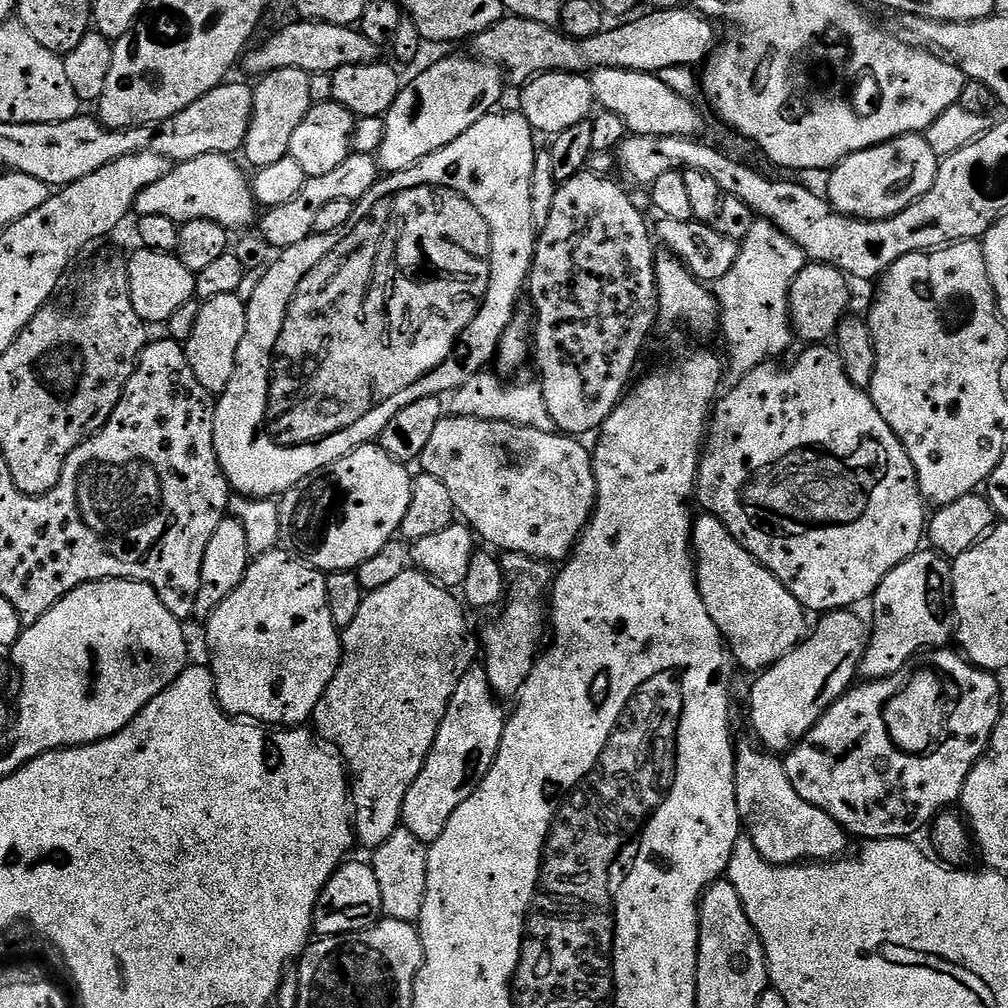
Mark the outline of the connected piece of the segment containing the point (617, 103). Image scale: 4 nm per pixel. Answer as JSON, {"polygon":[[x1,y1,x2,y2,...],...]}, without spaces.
{"polygon":[[597,68,591,73,592,89,597,105,610,114,618,114,633,136,685,136,696,138,704,128,704,120,693,101,666,86,654,72]]}

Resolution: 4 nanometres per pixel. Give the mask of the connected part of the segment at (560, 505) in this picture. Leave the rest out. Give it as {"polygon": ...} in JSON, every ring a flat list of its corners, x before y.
{"polygon":[[445,415,444,419,434,426,434,431,430,433,430,438,426,442,426,450,422,450,418,461,419,471,425,476,438,478,442,486,446,486,450,493,450,502,454,502,459,519,469,525,481,541,485,540,493,549,500,548,501,553,516,552,520,556,535,558,540,560,560,560,564,562,573,555,577,540,580,539,588,521,592,519,592,511,596,509,596,479,592,469,592,452,584,449,579,439,567,434,557,434,555,431,543,432,537,428,517,428,514,424,506,422,494,422,493,420,479,420,473,416]]}

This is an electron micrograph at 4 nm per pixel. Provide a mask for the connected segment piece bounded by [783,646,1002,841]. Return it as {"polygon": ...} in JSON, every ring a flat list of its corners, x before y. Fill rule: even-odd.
{"polygon":[[948,646,935,649,930,659,931,662,938,662,950,674,954,674,964,690,962,706,952,712,952,718,970,720,970,722,960,722,964,726,960,726,960,730,954,730,950,742,946,744,946,748,942,748,942,752,936,752,926,758,910,760,910,752,906,752,896,742,888,724,887,710,890,710,889,704,896,702,895,693,901,692,902,686,898,686,898,680,894,677,887,676,884,680,860,682,849,688,824,711,822,718,818,718,818,722,808,731,806,738,799,740,796,747,783,757,784,769,794,790,798,790,798,794,802,794,806,802,830,814,830,818,837,820,844,827,845,832,853,837,864,836,865,841,902,840,915,837,917,835,915,832,920,832,923,828,925,831,941,812,951,809,959,801,962,786,970,770,987,752,992,731,1002,711,1000,684,993,673,977,668,959,651,951,652,950,649,951,647],[880,692,892,694,887,697,885,704,882,700,880,702]]}

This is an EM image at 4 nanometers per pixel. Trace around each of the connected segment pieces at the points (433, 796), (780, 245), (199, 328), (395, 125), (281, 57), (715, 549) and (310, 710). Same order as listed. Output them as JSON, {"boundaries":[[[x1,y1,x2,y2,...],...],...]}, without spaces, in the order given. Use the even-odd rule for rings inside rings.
{"boundaries":[[[469,667,468,673,458,682,458,690,454,690,454,698,450,698,450,706,446,710,446,718,442,718,442,726,438,726,438,734,434,738,434,746,430,754,424,759,422,770,418,778,406,790,406,802,402,806,400,819,403,827,414,834,426,845,433,842,446,830,446,826,452,822,454,810,462,806,470,798,470,794,481,791,484,779,490,775,494,766,494,758,499,756,502,746,502,734,506,723,506,712,500,709,501,701,493,692,488,676,483,667]],[[757,219,756,224,750,229,750,234,740,244,740,257,720,280,715,281,714,295,720,304,719,327,724,327,724,336,728,344,728,360,726,356,725,374,721,380,723,389,733,388,740,384,742,378,750,370,765,364,769,360,777,359,794,341,792,330,792,315,789,312,789,292,792,289,794,278,798,278,804,269,806,257,804,252,784,232,777,230,768,220]],[[218,294,218,298,203,301,198,310,198,322,194,322,194,330,184,344,184,353,190,362,190,370,194,370,194,378,198,378,204,389,213,394,226,390,236,369,238,346,242,346,246,334,248,305,240,299,239,295]],[[448,56,445,60,430,65,425,72,418,73,409,84,407,81,401,87,392,109,384,116,384,137,378,153,378,163,385,173,406,170,411,164,416,164,422,158,450,146,450,142,466,134,466,130,470,130,474,122,489,115,495,109,492,107,503,98,506,80,501,69,487,60,468,56]],[[297,19,297,24,280,28,261,48,253,47,243,57,242,68,253,78,261,78,269,72,297,67,298,70,313,72,337,72,342,66,370,64,381,59,381,45,370,42,355,27,346,24,320,24,316,20]],[[711,514,703,515,704,516,697,515,692,526,692,551,696,562,696,585,702,594,702,602,706,602,706,610,710,610,710,618,714,622,714,626,718,626,718,630,724,636,724,642,731,659,733,656,746,671,752,672,751,674,759,674,763,672,765,668,769,668,775,660,782,659,790,649,795,648,796,645,804,639,806,629,809,627,807,620,809,617,806,615,806,609,798,602,798,598,794,598,790,594,790,590,786,590,786,586,782,586,782,582,778,582,778,578,774,578,774,574,770,574,770,570,763,568,763,566,733,538,730,534,730,530,726,530,726,526,718,517]],[[273,550,261,552,249,563,244,572,242,582,237,588,212,611,207,617,208,624,208,652,212,655,210,667,212,677,216,680,216,701,221,708,233,718,247,718,252,722,259,722,264,726,304,726,313,719,318,702,322,694,330,686,330,682,336,673,336,667,340,664,342,655,342,632,337,628,334,618,330,618,330,606,326,598,326,576,318,568,297,558,291,551]]]}

